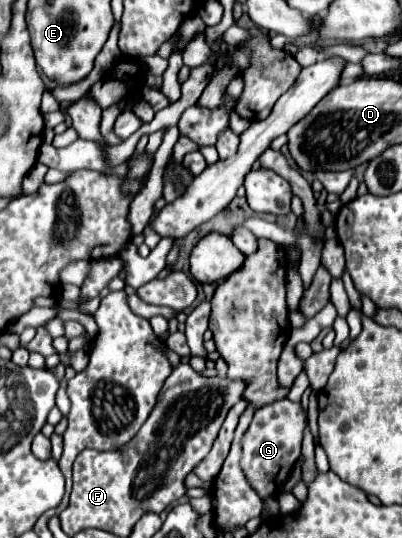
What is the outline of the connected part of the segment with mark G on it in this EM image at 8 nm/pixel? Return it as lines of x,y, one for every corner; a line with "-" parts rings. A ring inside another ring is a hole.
289,398
277,400
269,406
263,406
255,412
243,440
241,440
241,468
247,482
259,494
259,498
279,496
283,484
289,480
295,462
301,456
301,438
305,428
305,414
301,404
291,402

